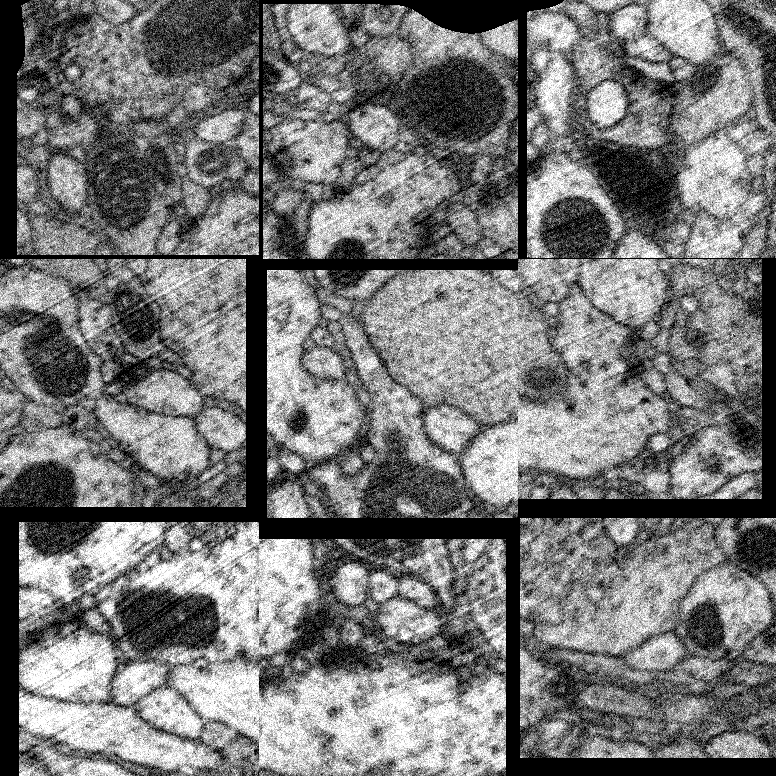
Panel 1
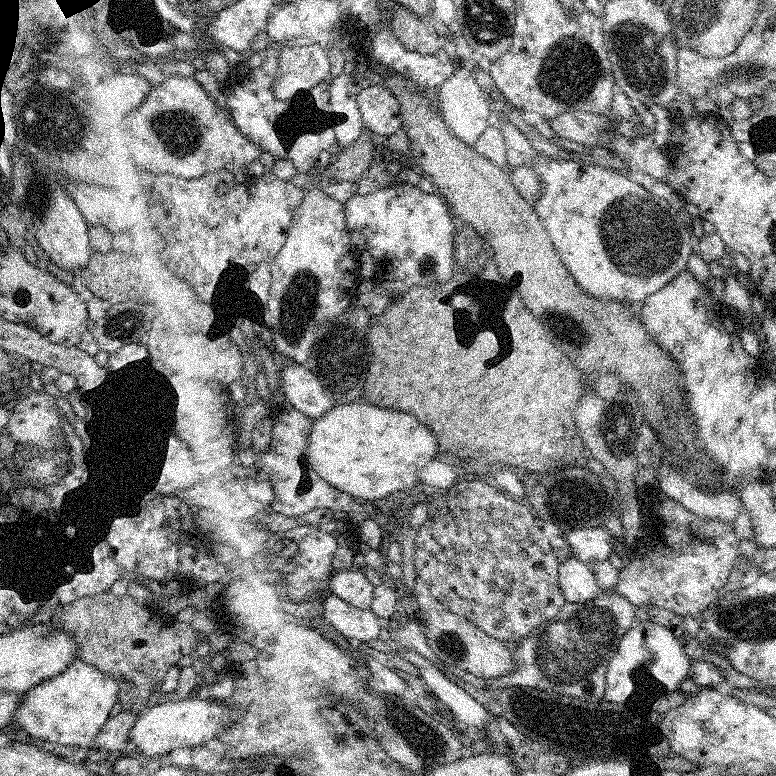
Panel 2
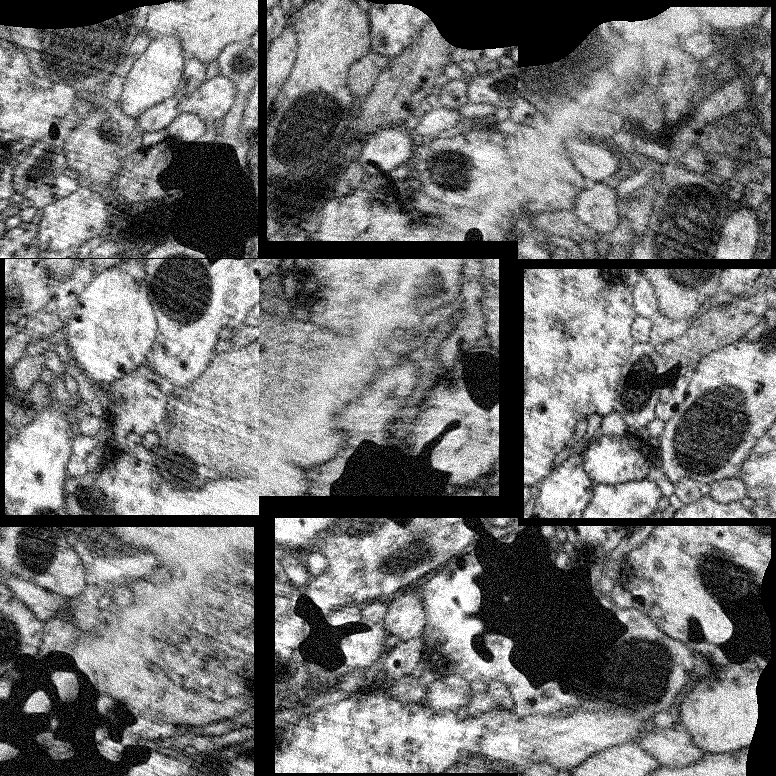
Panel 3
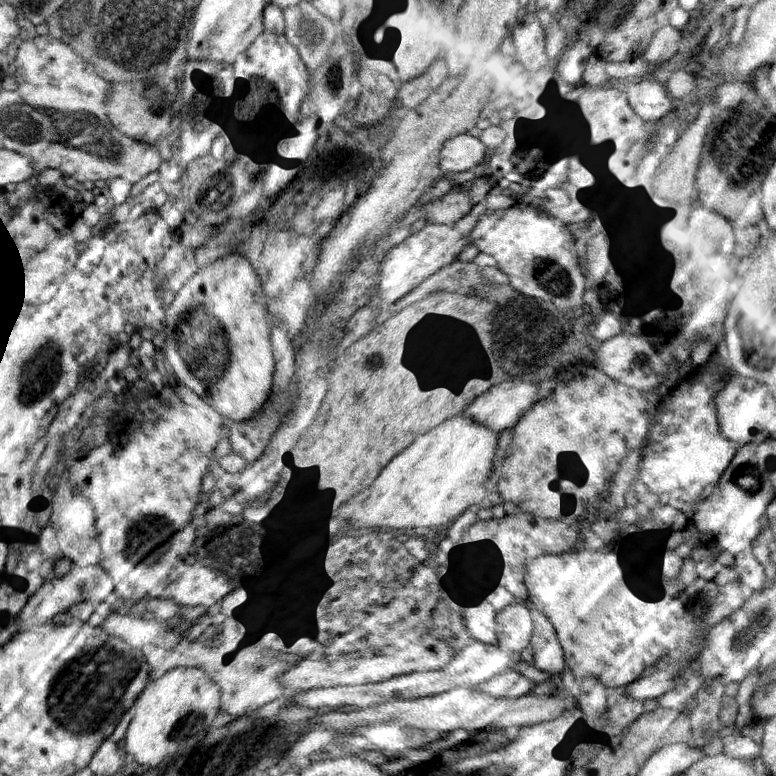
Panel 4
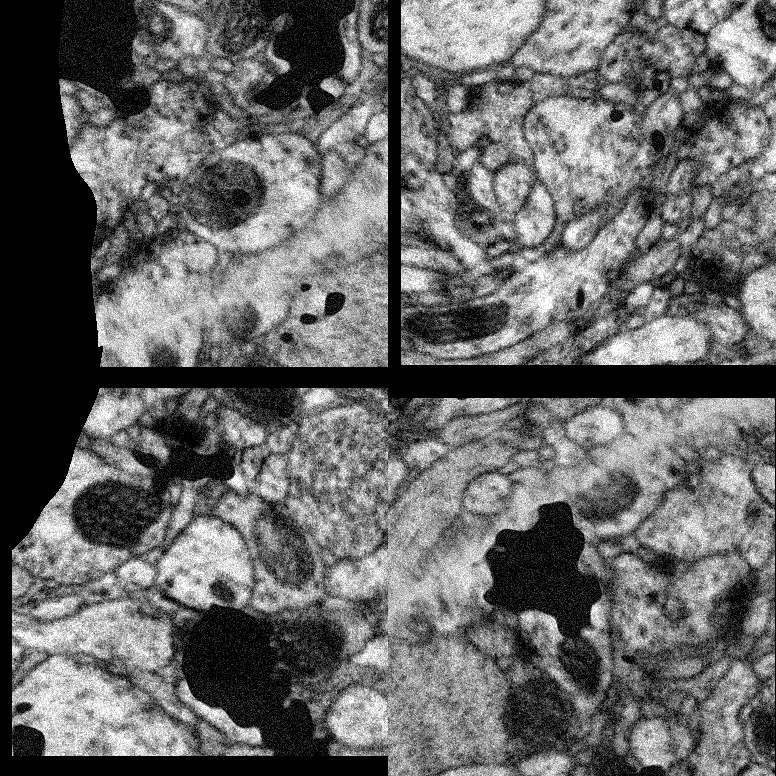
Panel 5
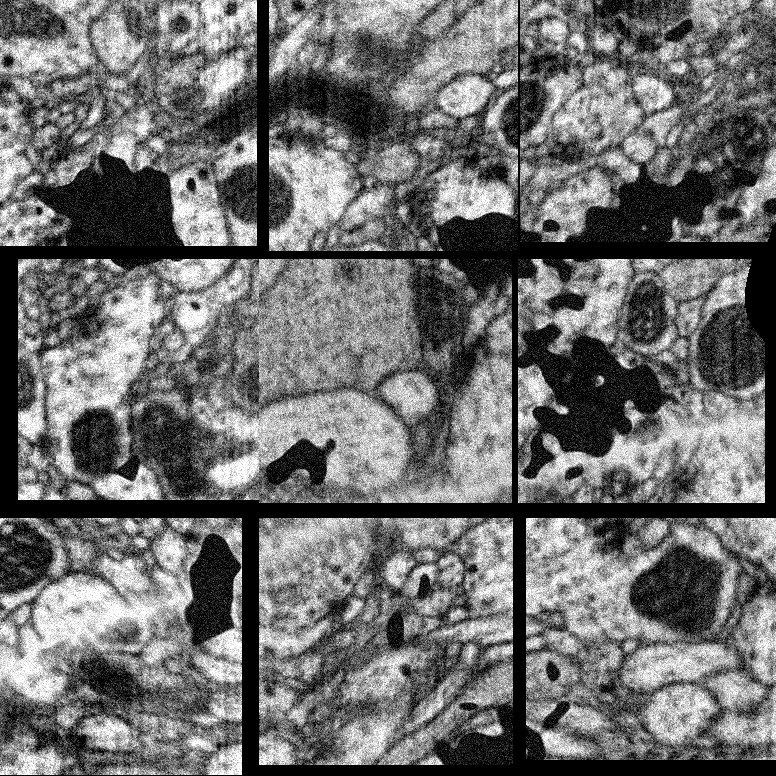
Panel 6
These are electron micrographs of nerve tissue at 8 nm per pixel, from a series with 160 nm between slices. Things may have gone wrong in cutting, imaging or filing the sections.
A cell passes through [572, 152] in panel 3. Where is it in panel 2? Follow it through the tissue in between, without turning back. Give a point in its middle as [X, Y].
[125, 91]

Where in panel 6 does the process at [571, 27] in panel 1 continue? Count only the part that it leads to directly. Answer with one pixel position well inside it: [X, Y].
[228, 11]

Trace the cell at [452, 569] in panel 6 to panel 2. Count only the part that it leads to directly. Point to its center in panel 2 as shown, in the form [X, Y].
[355, 624]

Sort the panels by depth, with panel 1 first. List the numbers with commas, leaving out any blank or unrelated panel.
1, 3, 6, 4, 5, 2

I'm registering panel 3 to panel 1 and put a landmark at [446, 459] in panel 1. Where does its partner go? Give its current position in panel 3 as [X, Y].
[293, 482]

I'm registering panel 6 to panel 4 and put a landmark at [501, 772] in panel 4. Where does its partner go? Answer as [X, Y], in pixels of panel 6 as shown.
[382, 711]

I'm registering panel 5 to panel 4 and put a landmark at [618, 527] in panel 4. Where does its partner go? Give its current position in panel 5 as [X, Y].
[632, 60]

